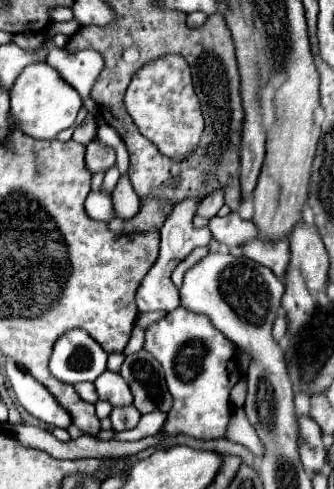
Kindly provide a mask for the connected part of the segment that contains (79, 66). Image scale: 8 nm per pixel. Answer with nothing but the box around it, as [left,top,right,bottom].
[44,37,104,99]

